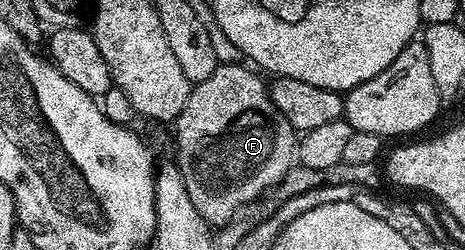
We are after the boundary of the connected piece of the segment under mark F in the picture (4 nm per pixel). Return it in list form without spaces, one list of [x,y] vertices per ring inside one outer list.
[[[244,63],[217,64],[210,79],[202,79],[193,84],[190,99],[186,99],[182,115],[174,122],[175,164],[180,166],[186,191],[194,202],[194,207],[198,207],[198,215],[205,217],[213,227],[227,225],[240,209],[260,198],[270,187],[274,187],[278,179],[282,179],[282,175],[286,175],[286,171],[294,164],[298,134],[286,115],[282,115],[282,111],[274,107],[269,93],[269,82],[264,82],[263,79],[265,80],[255,68]]]

